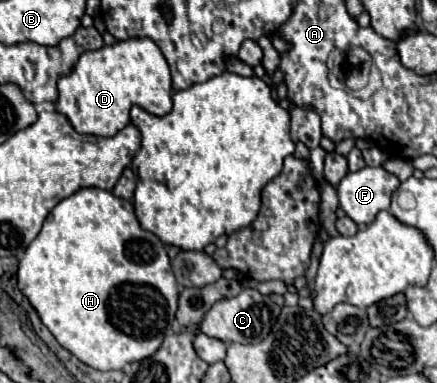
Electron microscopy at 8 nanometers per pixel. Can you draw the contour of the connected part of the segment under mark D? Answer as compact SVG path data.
M131 38L85 52L73 72L59 80L59 100L55 108L67 116L79 134L107 138L129 124L129 110L133 104L155 116L165 116L173 106L171 96L171 70L159 46L147 38Z

